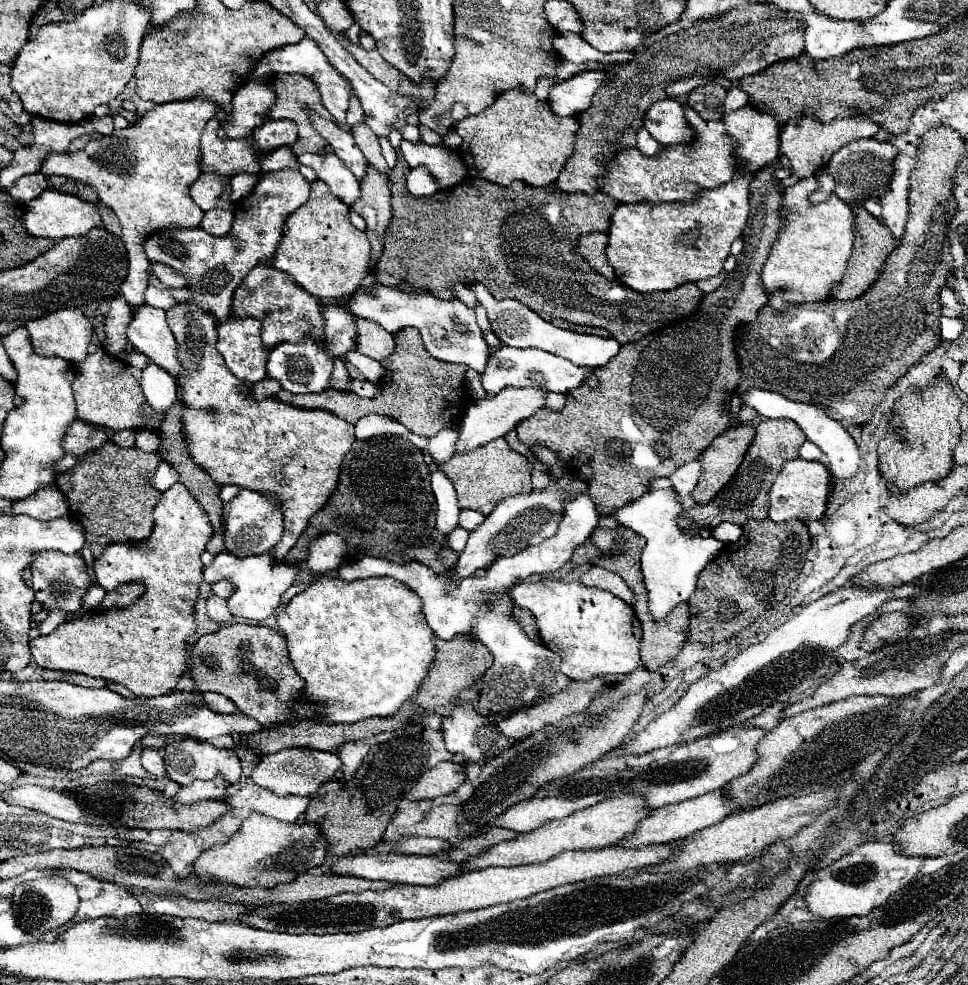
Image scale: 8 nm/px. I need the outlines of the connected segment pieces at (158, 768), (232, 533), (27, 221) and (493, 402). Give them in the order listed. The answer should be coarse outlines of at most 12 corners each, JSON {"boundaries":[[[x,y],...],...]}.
{"boundaries":[[[142,750],[142,766],[154,778],[166,776],[162,756]],[[242,490],[224,514],[224,550],[268,552],[282,536],[278,502]],[[46,188],[28,202],[28,234],[62,240],[102,224],[90,202]],[[504,388],[470,402],[456,452],[504,436],[544,404],[544,390]]]}

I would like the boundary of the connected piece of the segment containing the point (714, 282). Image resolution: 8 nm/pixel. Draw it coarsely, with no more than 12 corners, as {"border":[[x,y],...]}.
{"border":[[726,272],[696,282],[702,292],[712,292],[722,284]]}

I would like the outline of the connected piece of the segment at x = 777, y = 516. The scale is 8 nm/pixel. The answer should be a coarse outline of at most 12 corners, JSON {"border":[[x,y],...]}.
{"border":[[786,462],[768,516],[810,522],[826,510],[824,464]]}

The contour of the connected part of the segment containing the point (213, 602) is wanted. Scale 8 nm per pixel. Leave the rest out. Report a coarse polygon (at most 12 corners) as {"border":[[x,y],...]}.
{"border":[[210,594],[206,600],[210,618],[228,622],[232,618],[226,600]]}

